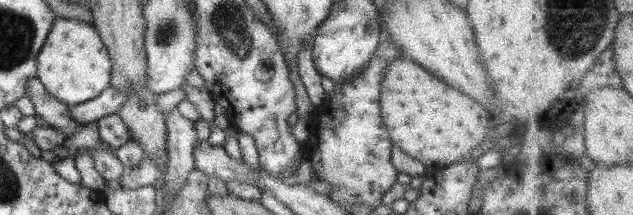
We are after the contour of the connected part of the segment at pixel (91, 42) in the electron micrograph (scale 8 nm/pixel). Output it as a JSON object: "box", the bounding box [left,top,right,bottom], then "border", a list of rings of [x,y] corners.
{"box":[35,18,109,106],"border":[[[55,18],[35,62],[36,80],[51,96],[69,106],[94,99],[109,87],[109,55],[92,24],[76,19]]]}

